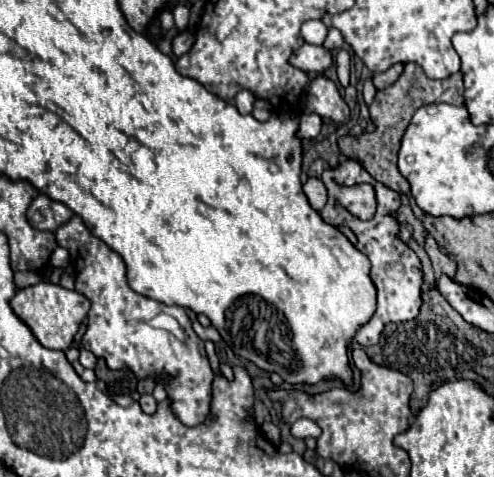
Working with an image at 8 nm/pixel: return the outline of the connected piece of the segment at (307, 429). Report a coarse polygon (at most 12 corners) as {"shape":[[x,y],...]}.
{"shape":[[301,418],[291,426],[297,438],[319,438],[321,428]]}

